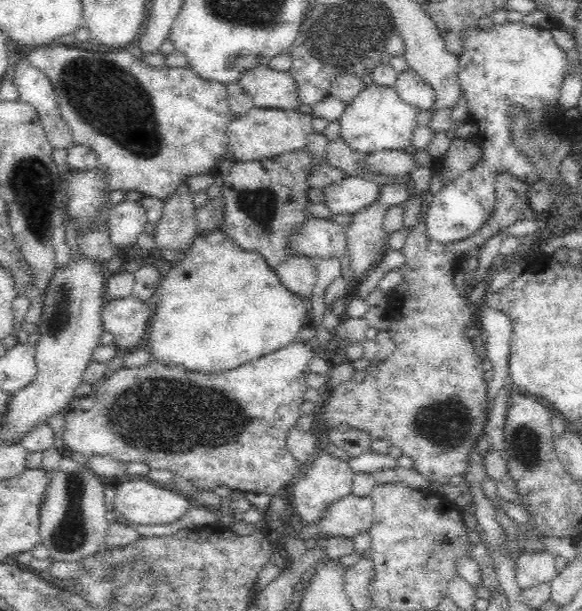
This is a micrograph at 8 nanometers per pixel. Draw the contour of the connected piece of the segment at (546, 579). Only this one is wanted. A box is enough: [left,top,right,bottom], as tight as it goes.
[513,549,558,590]

